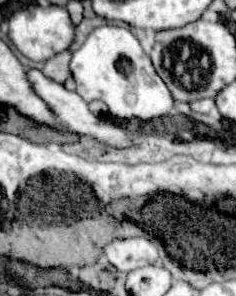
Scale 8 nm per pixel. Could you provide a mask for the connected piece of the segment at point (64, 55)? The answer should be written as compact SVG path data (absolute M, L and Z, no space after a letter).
M69 50L53 56L51 60L47 60L47 62L43 64L43 72L45 72L51 80L57 80L57 82L63 84L63 82L71 76L71 72L69 72L69 58L71 58L71 52L69 52Z

